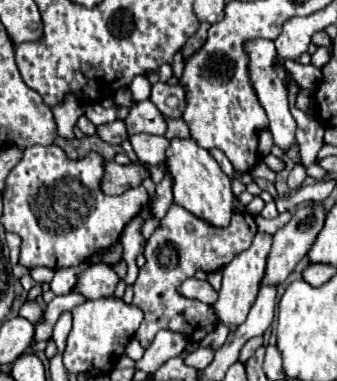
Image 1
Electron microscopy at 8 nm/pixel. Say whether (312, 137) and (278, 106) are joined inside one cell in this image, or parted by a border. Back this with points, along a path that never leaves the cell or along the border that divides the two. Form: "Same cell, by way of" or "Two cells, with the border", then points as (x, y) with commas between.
Two cells, with the border (289, 89), (288, 101), (290, 102), (290, 111), (297, 123), (296, 143)

